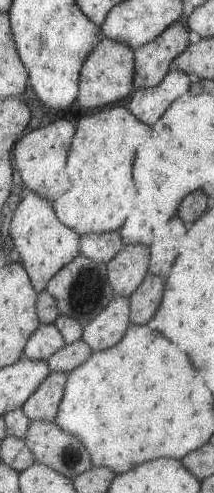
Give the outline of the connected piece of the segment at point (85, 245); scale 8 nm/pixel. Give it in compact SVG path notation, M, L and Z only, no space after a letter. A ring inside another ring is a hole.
M118 232L82 234L79 236L79 253L95 262L110 261L123 246Z

